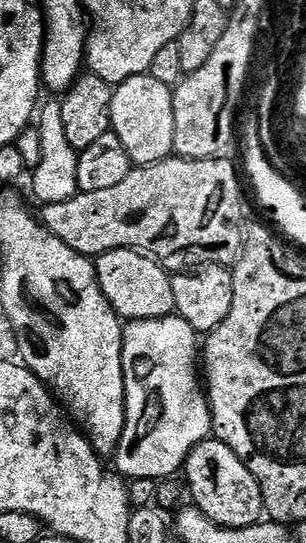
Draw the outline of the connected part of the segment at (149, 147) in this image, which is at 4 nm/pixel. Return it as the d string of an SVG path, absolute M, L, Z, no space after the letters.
M149 72L132 76L114 87L112 96L112 116L110 128L124 144L134 166L147 166L153 162L163 162L174 154L174 91L160 84Z

